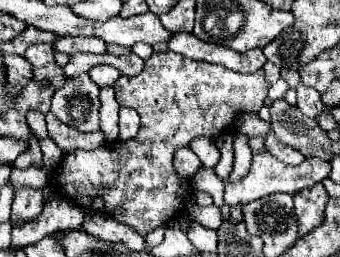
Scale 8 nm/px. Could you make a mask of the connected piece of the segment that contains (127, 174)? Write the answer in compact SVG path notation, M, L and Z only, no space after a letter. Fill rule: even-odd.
M171 50L153 54L145 60L139 76L119 78L115 98L121 106L135 108L141 116L141 130L135 138L115 144L111 150L77 150L67 154L59 164L53 186L59 196L71 198L85 210L113 214L119 222L129 224L141 236L173 220L185 208L191 186L181 182L173 172L173 152L197 136L215 138L219 132L233 132L235 118L243 112L259 112L267 98L269 84L263 70L239 74L225 66L189 60ZM123 98L129 104L123 104Z

